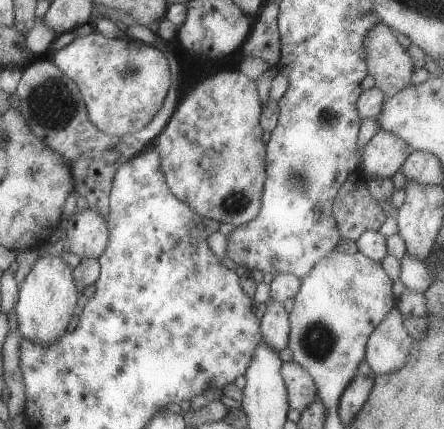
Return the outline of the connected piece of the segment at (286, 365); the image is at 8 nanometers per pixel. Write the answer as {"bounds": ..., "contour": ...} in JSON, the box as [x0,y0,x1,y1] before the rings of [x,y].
{"bounds":[280,362,316,411],"contour":[[[281,362],[280,375],[282,376],[288,399],[288,405],[296,411],[306,409],[316,395],[314,382],[296,362]]]}

